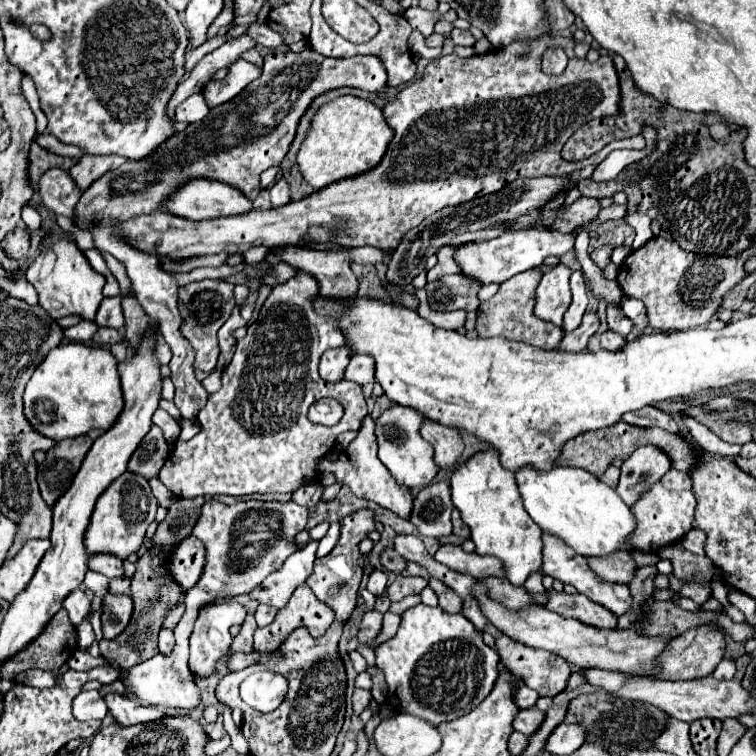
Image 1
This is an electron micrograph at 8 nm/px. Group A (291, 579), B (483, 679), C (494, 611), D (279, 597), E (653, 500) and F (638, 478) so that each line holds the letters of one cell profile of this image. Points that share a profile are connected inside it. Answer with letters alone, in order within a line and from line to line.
A D
B
C
E
F

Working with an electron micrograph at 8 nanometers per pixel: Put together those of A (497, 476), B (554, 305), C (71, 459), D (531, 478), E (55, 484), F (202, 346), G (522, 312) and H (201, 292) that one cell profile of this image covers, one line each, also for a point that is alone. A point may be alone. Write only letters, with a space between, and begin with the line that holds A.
A
B
C E
D
F H
G

